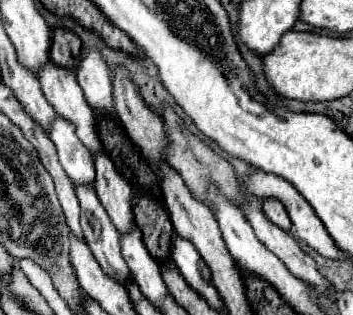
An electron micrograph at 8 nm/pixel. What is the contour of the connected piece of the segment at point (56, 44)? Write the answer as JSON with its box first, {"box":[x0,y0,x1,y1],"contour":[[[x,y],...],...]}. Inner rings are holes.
{"box":[51,27,81,69],"contour":[[[63,27],[53,29],[51,37],[51,59],[63,67],[73,69],[73,57],[79,57],[81,49],[81,39]]]}

